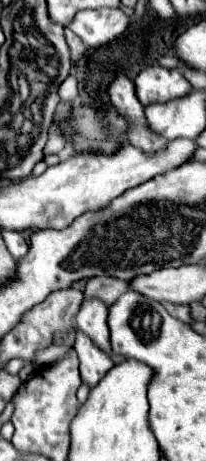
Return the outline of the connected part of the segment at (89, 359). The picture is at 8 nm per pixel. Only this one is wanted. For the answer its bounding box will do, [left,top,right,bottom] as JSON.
[75,332,113,386]

